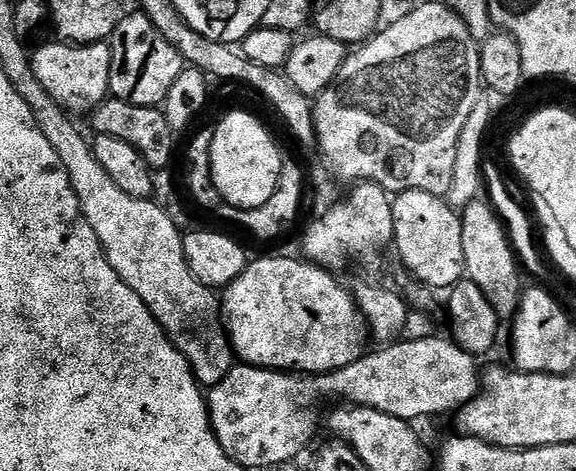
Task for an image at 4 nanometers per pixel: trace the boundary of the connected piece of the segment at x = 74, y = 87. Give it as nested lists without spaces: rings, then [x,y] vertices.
[[[61,40],[53,41],[31,53],[32,72],[36,72],[36,80],[40,80],[44,92],[48,92],[56,104],[63,106],[71,115],[89,115],[107,101],[110,94],[110,43],[89,42],[86,46],[79,46]]]

